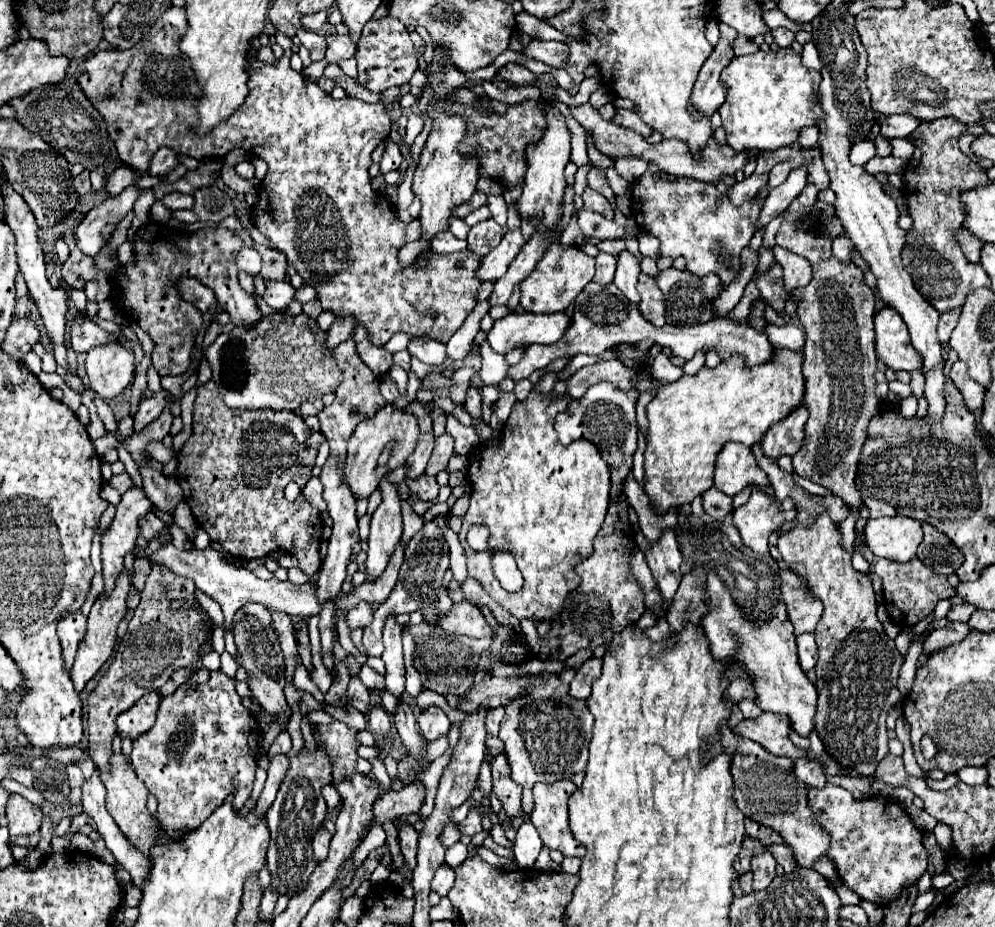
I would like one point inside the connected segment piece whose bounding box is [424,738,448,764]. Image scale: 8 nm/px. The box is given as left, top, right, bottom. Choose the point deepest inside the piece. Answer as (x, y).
(438, 747)

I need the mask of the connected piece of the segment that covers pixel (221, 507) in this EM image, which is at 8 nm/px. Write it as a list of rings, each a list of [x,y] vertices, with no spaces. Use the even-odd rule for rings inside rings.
[[[210,380],[198,386],[198,396],[194,400],[194,432],[180,450],[176,482],[184,492],[184,500],[192,508],[198,524],[208,532],[212,542],[222,544],[228,548],[232,556],[242,560],[264,558],[274,550],[290,552],[298,558],[298,568],[308,576],[316,574],[320,568],[320,538],[322,538],[322,520],[320,512],[312,508],[306,498],[300,494],[296,502],[288,502],[284,498],[284,488],[288,482],[296,482],[300,490],[312,476],[314,460],[318,448],[308,448],[310,428],[304,424],[300,416],[294,412],[274,412],[262,408],[258,412],[242,410],[232,412],[226,408],[222,394],[218,394],[216,384]]]

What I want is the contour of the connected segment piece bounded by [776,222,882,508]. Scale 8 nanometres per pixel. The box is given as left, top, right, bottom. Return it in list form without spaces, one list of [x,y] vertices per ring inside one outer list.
[[[784,222],[776,234],[776,244],[804,256],[814,276],[806,288],[800,288],[792,292],[792,298],[802,300],[796,314],[804,326],[806,332],[806,344],[802,348],[804,352],[804,376],[806,376],[806,394],[804,394],[804,406],[810,412],[810,418],[806,422],[806,438],[802,448],[792,456],[794,472],[802,478],[808,478],[814,484],[820,484],[828,490],[832,490],[836,496],[840,496],[850,508],[862,506],[862,500],[856,492],[854,478],[858,468],[858,456],[862,450],[862,444],[866,442],[868,434],[868,422],[872,416],[876,416],[882,408],[882,402],[874,394],[874,372],[876,372],[876,350],[874,350],[874,310],[876,300],[874,292],[864,282],[864,272],[858,266],[852,266],[850,262],[840,262],[832,254],[832,240],[822,234],[808,234],[796,228],[796,222]]]

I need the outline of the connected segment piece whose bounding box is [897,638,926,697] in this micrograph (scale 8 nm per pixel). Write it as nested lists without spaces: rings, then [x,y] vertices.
[[[926,638],[910,644],[909,653],[904,657],[897,682],[898,689],[903,697],[906,697],[913,687],[916,672],[919,668],[918,658],[921,654],[920,652],[922,652],[922,642],[924,642],[924,640],[926,640]]]

